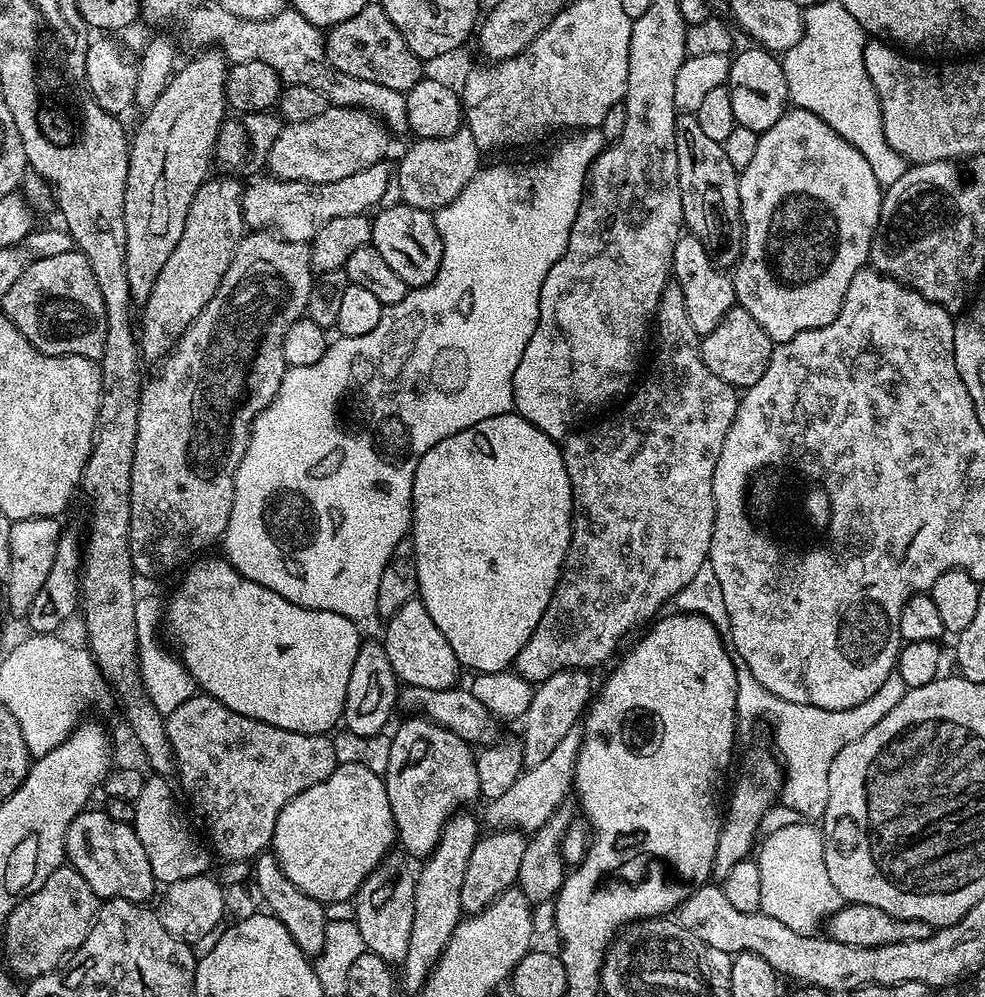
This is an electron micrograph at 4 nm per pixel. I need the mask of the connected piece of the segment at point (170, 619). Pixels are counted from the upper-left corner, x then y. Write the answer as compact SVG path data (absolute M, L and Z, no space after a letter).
M212 554L201 555L195 562L187 565L188 573L184 576L184 585L169 600L166 600L166 611L162 616L163 623L165 625L168 623L168 632L172 635L173 642L176 643L177 650L175 649L175 651L178 653L178 659L192 676L195 687L201 693L222 702L222 706L226 706L246 718L261 720L270 726L278 726L282 730L294 730L298 734L331 733L333 731L331 728L335 724L339 725L344 715L346 686L350 686L350 670L354 670L354 658L358 656L362 643L362 635L360 636L359 630L356 629L359 628L357 621L346 618L342 614L334 614L330 610L310 610L298 606L294 602L282 598L282 594L274 594L274 590L243 576L223 555L208 555Z

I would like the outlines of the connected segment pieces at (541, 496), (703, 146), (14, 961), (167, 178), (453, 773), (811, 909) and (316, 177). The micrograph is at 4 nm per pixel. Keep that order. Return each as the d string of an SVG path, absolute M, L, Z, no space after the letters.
M515 411L498 414L494 418L486 418L482 422L474 422L466 430L458 430L458 434L450 434L450 438L442 438L438 446L430 446L426 454L418 462L418 470L414 474L412 487L412 527L410 539L414 546L414 558L418 570L418 599L426 606L426 614L434 618L434 626L442 630L442 638L450 642L450 650L458 658L465 669L473 668L473 673L503 672L515 661L516 655L526 646L530 634L538 626L538 618L550 606L550 598L556 589L560 577L560 569L564 567L564 559L572 537L572 487L566 474L566 462L561 445L552 440L538 426L526 422L526 418L516 415Z
M695 114L676 118L674 142L678 150L678 182L682 190L682 210L687 231L706 246L717 268L728 270L740 259L744 243L744 223L740 217L740 177L730 166L723 144L709 138L698 126Z
M61 866L46 878L42 885L33 887L27 894L17 899L12 907L12 913L2 926L4 932L4 960L9 973L13 977L28 976L35 978L44 976L47 972L57 971L67 961L69 955L76 951L82 942L86 942L86 934L92 928L92 921L96 919L98 898L94 890L90 890L90 882L78 874L71 866Z
M204 50L188 65L177 67L169 80L166 90L143 113L136 133L131 133L128 145L128 173L126 174L126 190L124 191L124 217L126 218L126 276L130 278L130 294L132 303L143 306L150 298L150 290L154 290L154 282L158 278L162 266L166 266L166 258L174 254L174 246L178 246L178 238L182 238L182 226L186 226L186 218L190 210L190 202L194 202L194 194L209 179L208 167L213 167L214 153L219 138L220 125L226 119L226 78L229 61L219 51Z
M408 718L408 721L397 730L396 737L388 748L388 765L382 768L382 775L386 794L390 798L394 832L398 837L398 844L405 848L401 849L409 857L426 858L430 855L438 846L448 821L457 815L458 809L468 806L472 799L480 796L476 758L477 753L473 745L467 744L458 734L438 726L433 720Z
M796 822L776 828L759 845L758 859L762 870L760 912L778 918L790 930L812 934L842 907L838 890L826 874L824 834L815 823Z
M330 106L318 118L310 118L310 122L285 123L280 136L274 138L267 160L267 171L278 180L306 180L311 184L322 182L338 182L338 178L350 178L350 174L358 174L370 166L381 163L388 152L390 133L384 127L384 121L365 108L342 108Z

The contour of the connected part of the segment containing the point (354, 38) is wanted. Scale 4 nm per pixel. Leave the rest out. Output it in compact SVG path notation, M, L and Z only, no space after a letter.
M369 2L354 18L346 18L346 22L327 29L326 51L335 68L354 78L378 82L378 86L390 86L390 90L407 94L422 78L421 60L406 46L406 38L402 38L398 26L390 22L379 2Z

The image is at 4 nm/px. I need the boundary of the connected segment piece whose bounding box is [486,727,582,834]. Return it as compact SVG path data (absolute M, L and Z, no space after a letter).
M579 727L572 728L570 734L566 734L566 738L558 742L558 746L554 746L550 758L544 759L533 768L524 768L514 786L506 790L506 794L487 801L489 824L487 827L492 830L519 830L525 834L537 832L542 822L546 822L546 818L550 818L550 814L554 814L554 810L558 810L558 806L565 803L573 791L573 776L581 735Z

